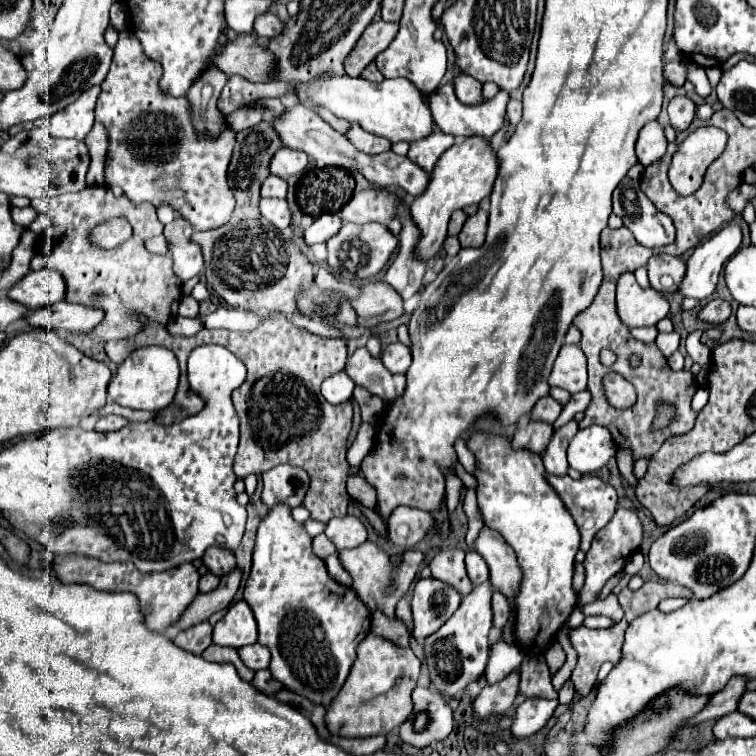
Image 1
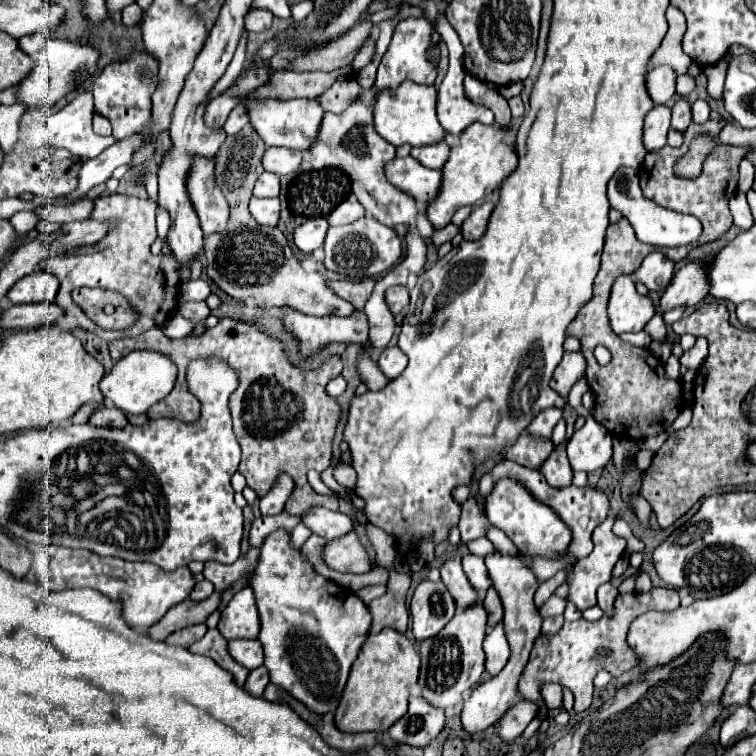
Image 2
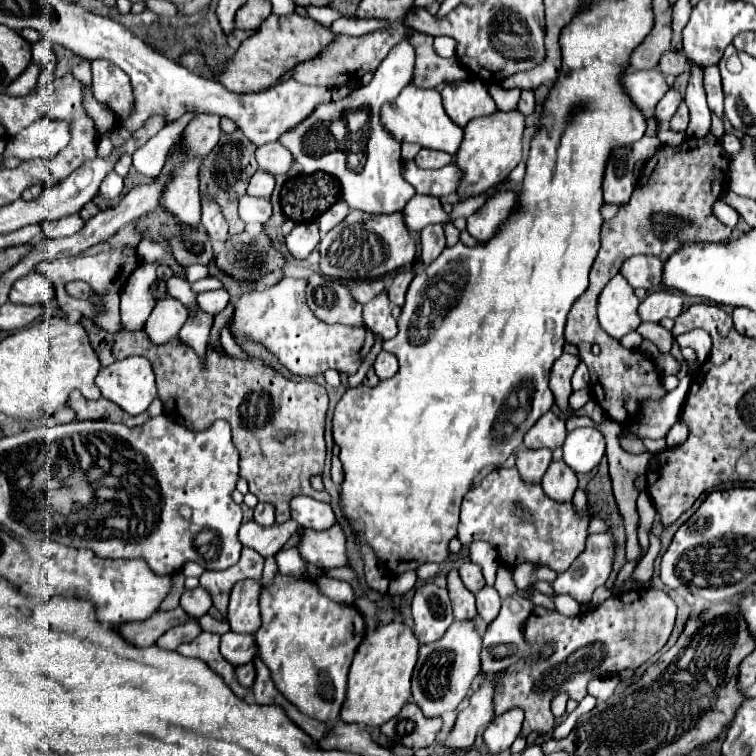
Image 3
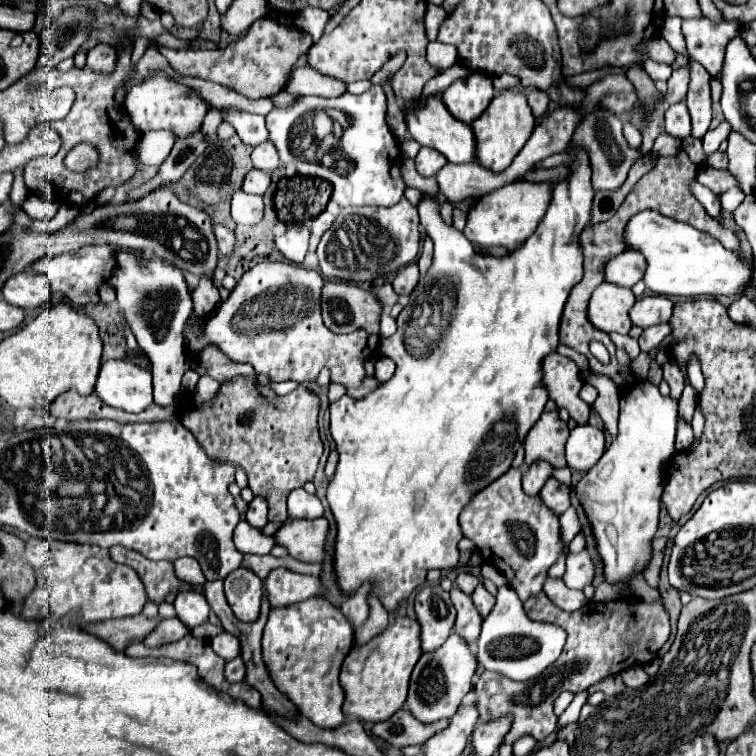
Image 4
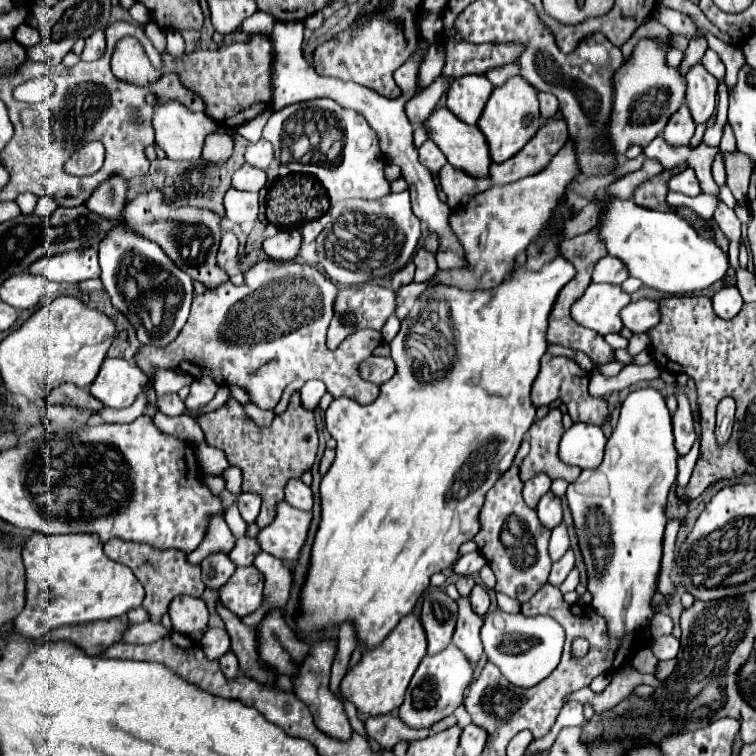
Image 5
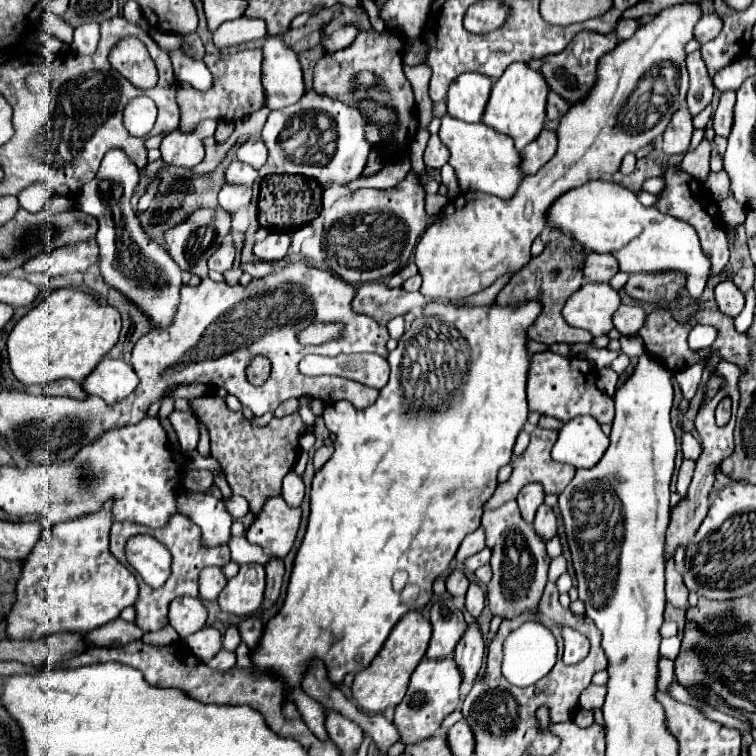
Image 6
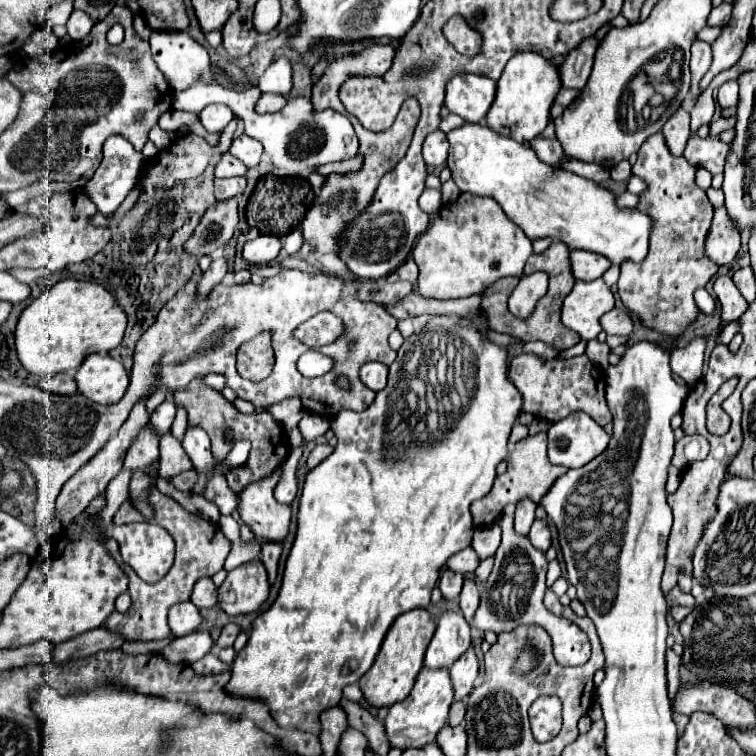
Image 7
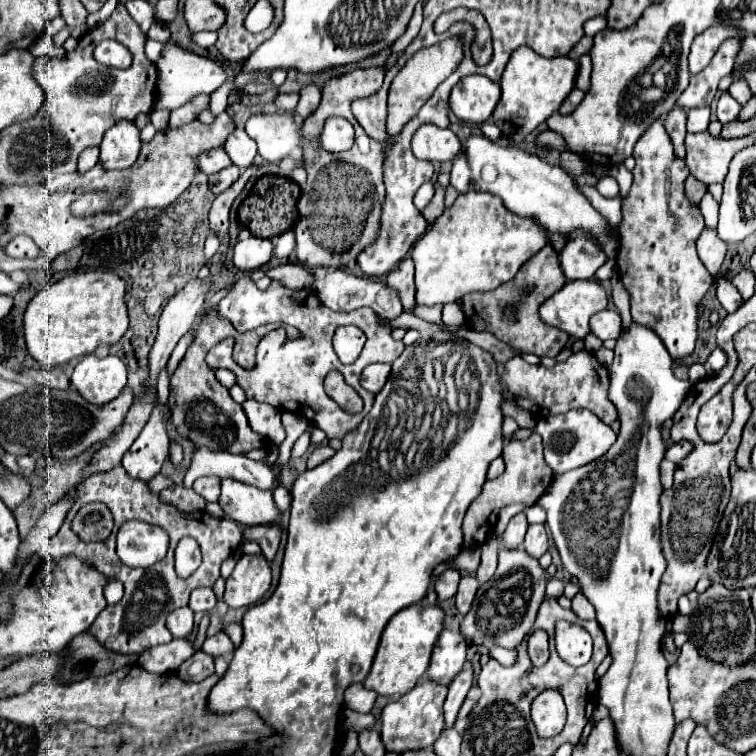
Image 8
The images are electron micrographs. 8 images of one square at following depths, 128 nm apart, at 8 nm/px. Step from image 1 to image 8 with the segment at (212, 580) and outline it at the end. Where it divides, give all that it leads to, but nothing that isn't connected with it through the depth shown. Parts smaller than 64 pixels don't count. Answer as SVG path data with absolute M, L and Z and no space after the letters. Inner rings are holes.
M182 606L182 608L174 610L168 616L166 626L168 626L168 630L172 632L174 638L186 638L194 628L194 612L188 606Z

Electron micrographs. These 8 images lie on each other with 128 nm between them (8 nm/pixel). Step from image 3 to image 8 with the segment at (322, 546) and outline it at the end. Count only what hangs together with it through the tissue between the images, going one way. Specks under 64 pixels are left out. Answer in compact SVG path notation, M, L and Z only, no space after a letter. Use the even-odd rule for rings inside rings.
M284 410L282 411L281 419L286 431L286 438L284 442L278 446L279 457L275 462L277 466L288 462L294 443L307 428L307 420L301 416L301 414ZM222 480L218 504L228 518L242 526L268 526L276 524L280 518L280 510L272 500L272 490L260 490L238 480Z

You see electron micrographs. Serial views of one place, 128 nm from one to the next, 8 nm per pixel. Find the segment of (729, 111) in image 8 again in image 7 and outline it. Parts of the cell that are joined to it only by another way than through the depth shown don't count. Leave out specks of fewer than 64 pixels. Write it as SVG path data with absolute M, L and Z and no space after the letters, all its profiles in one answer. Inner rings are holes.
M728 80L718 90L720 106L736 106L738 102L738 80Z

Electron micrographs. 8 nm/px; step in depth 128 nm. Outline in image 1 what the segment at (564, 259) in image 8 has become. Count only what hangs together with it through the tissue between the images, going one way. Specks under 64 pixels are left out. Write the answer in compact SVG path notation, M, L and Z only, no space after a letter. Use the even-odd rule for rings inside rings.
M658 254L658 256L652 256L648 262L650 286L658 292L674 294L680 288L684 274L686 274L686 260L684 258Z

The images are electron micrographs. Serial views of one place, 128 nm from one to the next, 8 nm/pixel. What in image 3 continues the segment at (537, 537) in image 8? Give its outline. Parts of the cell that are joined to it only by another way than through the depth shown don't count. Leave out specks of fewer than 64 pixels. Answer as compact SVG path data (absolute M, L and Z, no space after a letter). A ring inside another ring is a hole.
M554 460L548 466L546 474L542 476L542 482L540 484L542 484L544 492L552 500L568 502L574 496L574 490L578 486L578 478L576 478L576 472L566 466L564 460Z

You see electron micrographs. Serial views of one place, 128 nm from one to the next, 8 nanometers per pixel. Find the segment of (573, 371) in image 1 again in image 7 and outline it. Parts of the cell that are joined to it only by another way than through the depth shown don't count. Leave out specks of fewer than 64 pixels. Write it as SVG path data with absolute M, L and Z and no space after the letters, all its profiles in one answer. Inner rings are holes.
M524 352L510 362L510 376L524 398L524 412L550 422L558 422L572 412L590 414L600 426L612 422L612 414L604 398L604 370L588 360L588 356L542 360L532 352Z

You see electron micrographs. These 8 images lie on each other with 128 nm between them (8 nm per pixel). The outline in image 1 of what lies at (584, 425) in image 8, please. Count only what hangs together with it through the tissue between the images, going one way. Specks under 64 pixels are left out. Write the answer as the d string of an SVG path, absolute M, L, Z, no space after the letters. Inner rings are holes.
M588 426L578 430L568 446L568 462L582 474L592 474L606 466L606 462L616 454L616 444L608 428L604 426Z

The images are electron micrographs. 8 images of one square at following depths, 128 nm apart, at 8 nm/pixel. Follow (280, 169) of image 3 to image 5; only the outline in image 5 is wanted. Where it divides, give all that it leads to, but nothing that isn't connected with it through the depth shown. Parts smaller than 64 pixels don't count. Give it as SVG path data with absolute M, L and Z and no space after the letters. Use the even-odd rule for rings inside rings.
M260 140L246 148L246 162L252 164L254 168L266 170L272 160L274 160L274 150L272 150L272 144L266 140Z

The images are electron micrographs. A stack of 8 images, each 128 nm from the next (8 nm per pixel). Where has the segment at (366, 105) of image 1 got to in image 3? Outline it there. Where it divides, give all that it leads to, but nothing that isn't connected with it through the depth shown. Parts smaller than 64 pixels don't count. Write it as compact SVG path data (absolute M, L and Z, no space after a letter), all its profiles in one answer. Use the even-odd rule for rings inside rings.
M408 84L400 96L394 100L394 104L384 104L380 112L380 122L384 130L396 138L396 142L414 142L420 144L422 148L434 148L434 150L444 150L450 154L456 154L460 142L462 142L462 128L456 126L448 114L442 108L440 92L434 88L420 88Z

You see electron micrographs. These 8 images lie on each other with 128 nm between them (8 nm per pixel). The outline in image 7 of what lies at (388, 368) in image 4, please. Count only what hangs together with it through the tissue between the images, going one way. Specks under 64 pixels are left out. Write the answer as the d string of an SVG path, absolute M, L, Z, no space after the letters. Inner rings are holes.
M308 350L300 360L298 360L298 370L302 376L324 376L334 368L334 360L320 354L318 350ZM366 362L360 368L360 380L374 392L380 392L386 386L388 378L388 366L382 362Z

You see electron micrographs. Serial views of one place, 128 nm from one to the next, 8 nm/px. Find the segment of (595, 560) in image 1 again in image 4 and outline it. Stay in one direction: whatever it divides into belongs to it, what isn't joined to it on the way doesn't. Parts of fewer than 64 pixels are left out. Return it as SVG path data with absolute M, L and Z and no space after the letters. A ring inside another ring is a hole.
M582 550L580 554L568 554L566 572L564 572L562 580L572 590L582 590L584 586L592 584L592 580L594 580L594 560L588 554L588 550Z

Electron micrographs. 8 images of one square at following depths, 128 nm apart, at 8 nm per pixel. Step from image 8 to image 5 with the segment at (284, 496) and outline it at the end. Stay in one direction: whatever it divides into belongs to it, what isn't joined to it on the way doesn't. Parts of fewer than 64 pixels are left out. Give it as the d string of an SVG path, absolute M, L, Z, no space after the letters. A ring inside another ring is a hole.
M308 380L308 382L302 386L302 390L300 390L304 406L308 406L308 410L314 410L314 408L316 408L316 404L320 402L320 398L322 398L322 394L324 394L324 392L326 392L324 382ZM292 480L285 486L285 500L295 508L301 510L312 510L314 496L312 490L302 480Z

